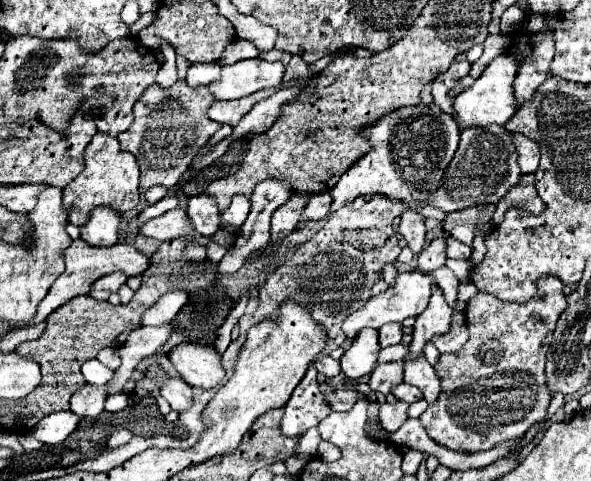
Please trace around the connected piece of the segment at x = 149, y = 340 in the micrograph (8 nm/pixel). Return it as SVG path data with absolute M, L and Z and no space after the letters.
M172 324L168 326L160 326L160 328L150 328L150 326L142 326L138 330L134 330L126 342L120 346L121 366L115 373L113 385L109 388L107 395L121 393L125 384L128 382L134 368L140 364L140 360L156 354L164 342L170 338L172 334Z

